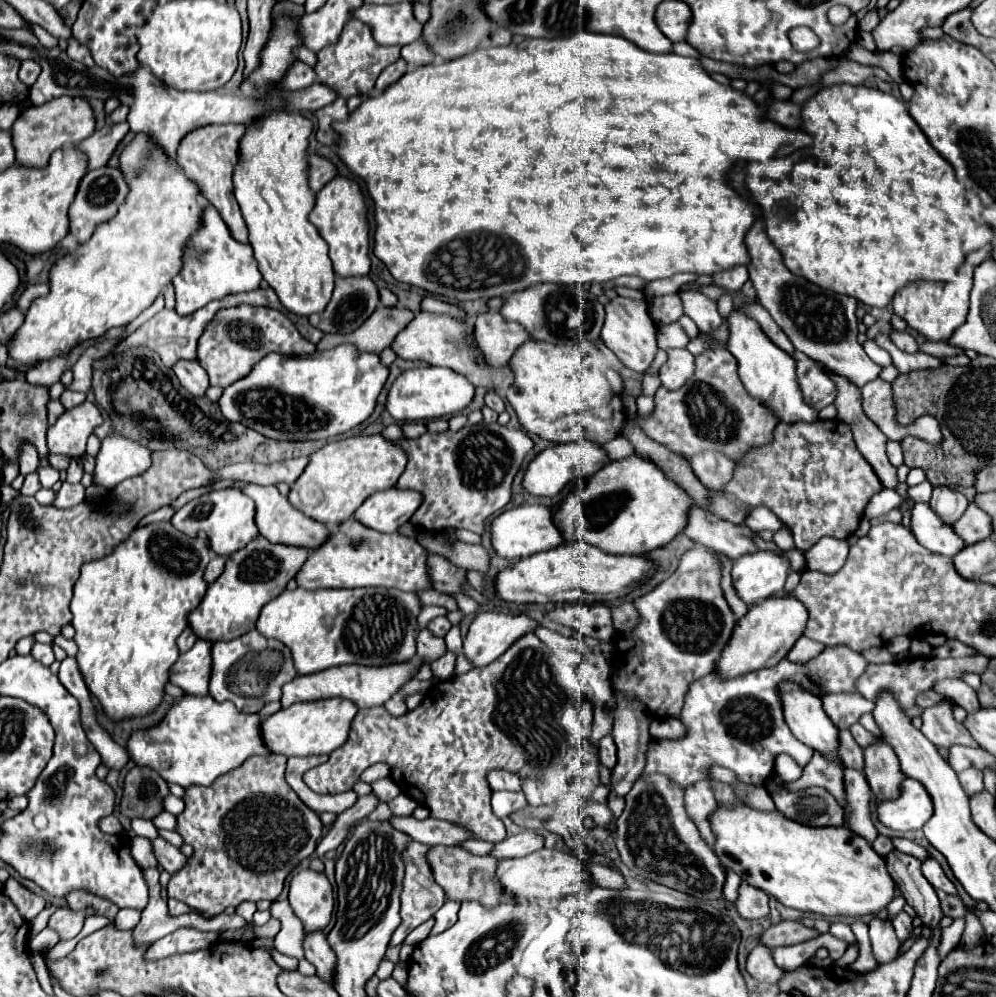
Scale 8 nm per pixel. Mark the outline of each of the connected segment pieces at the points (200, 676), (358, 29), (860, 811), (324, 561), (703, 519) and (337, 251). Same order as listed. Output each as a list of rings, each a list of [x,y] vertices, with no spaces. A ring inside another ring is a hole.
[[[197,640],[195,646],[179,656],[179,662],[175,662],[169,668],[169,682],[183,688],[187,694],[195,694],[195,696],[207,696],[209,694],[209,676],[211,676],[211,644],[205,640]]]
[[[351,20],[345,26],[339,42],[317,54],[317,58],[319,58],[319,62],[315,66],[317,80],[333,86],[343,98],[349,98],[353,94],[371,94],[377,76],[381,74],[383,68],[387,68],[389,64],[399,60],[400,50],[401,47],[398,45],[381,46],[381,44],[377,44],[371,36],[369,26],[365,26],[359,20]]]
[[[845,768],[845,824],[867,842],[873,842],[877,838],[877,830],[871,820],[869,802],[871,790],[867,786],[865,774]]]
[[[351,518],[339,526],[335,538],[331,538],[331,542],[323,546],[323,550],[315,550],[315,554],[309,554],[309,558],[297,572],[295,582],[299,588],[305,590],[387,586],[405,592],[417,592],[429,588],[425,558],[427,552],[415,538],[407,538],[397,532],[379,534],[375,530],[367,530],[363,524]]]
[[[693,504],[687,512],[687,526],[683,534],[701,546],[729,556],[731,560],[763,548],[779,550],[773,542],[761,540],[751,528],[735,526],[727,520],[721,520],[719,516],[709,514],[697,504]]]
[[[337,174],[319,192],[315,206],[309,214],[309,222],[319,228],[319,234],[329,244],[329,258],[337,276],[365,276],[371,268],[369,258],[369,218],[367,198],[355,178]]]

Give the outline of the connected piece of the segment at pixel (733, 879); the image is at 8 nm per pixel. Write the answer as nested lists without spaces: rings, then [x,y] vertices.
[[[725,868],[725,876],[727,876],[727,880],[725,880],[725,886],[723,886],[723,896],[725,896],[727,900],[735,902],[735,898],[737,898],[737,888],[739,888],[741,878],[739,878],[733,870],[729,870],[729,868]]]

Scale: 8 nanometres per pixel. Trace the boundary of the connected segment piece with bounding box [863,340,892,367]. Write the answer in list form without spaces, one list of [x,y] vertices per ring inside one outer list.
[[[868,340],[863,344],[863,348],[869,358],[882,367],[892,364],[891,357],[888,352],[880,348],[874,340]]]

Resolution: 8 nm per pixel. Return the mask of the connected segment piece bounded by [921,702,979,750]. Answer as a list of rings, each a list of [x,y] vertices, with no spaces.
[[[947,702],[935,706],[935,708],[927,708],[923,712],[923,728],[921,732],[937,746],[943,750],[949,750],[951,746],[971,746],[971,748],[979,748],[979,744],[975,742],[975,738],[971,738],[969,730],[957,722],[951,714],[951,708]]]

